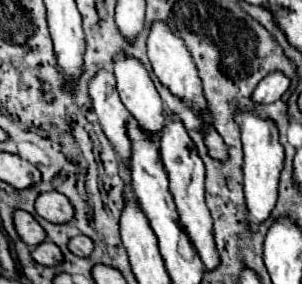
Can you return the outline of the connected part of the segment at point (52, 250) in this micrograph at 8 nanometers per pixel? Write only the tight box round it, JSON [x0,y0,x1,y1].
[32,240,62,266]

